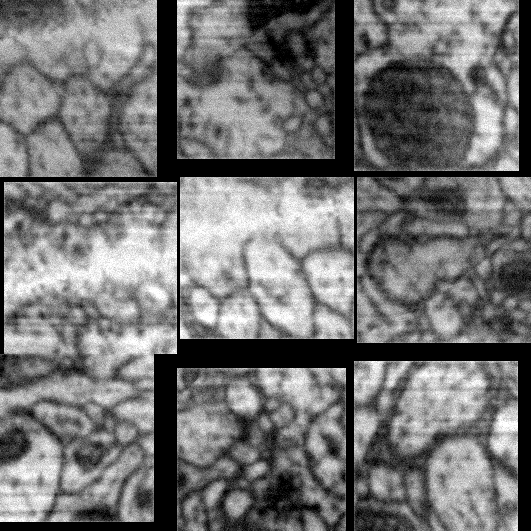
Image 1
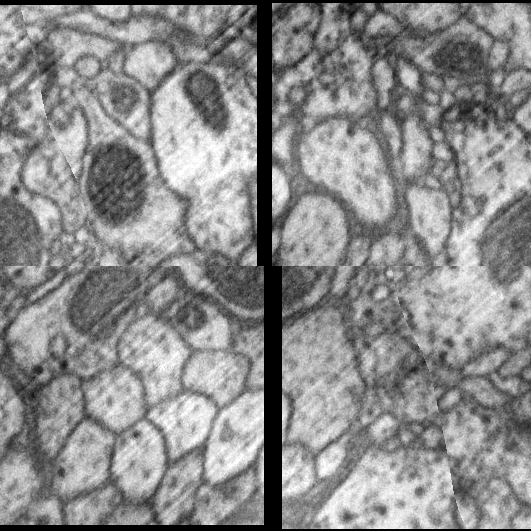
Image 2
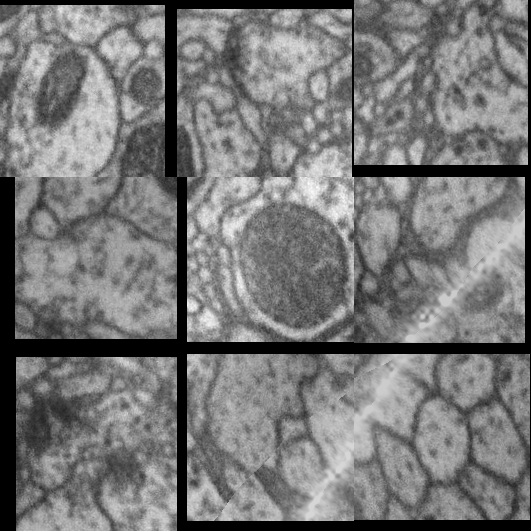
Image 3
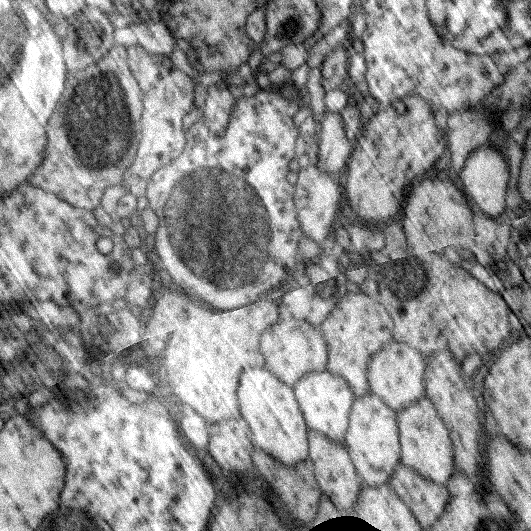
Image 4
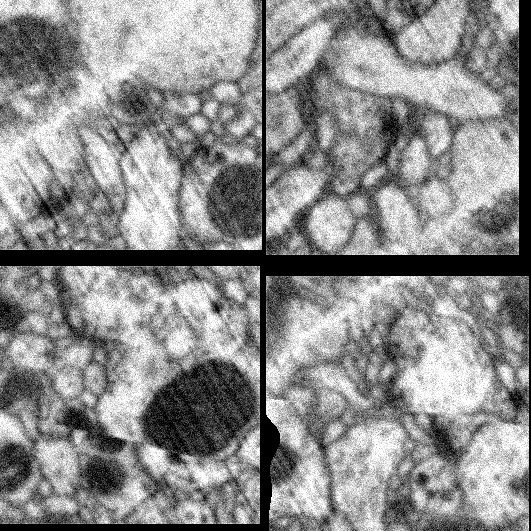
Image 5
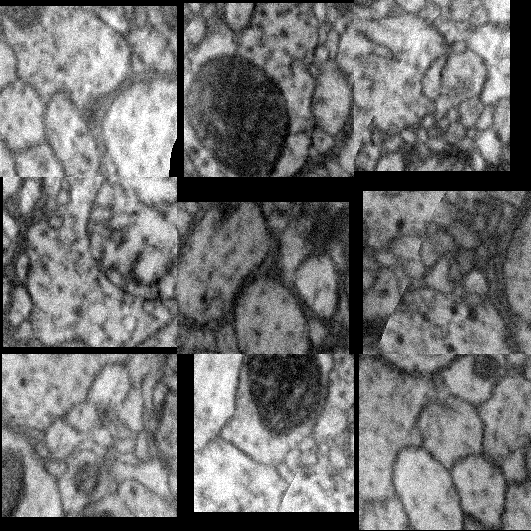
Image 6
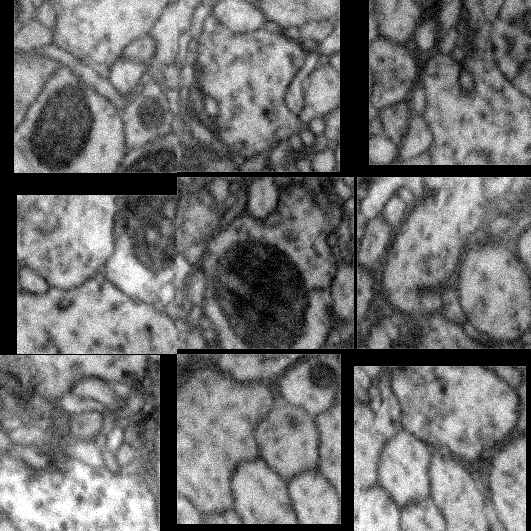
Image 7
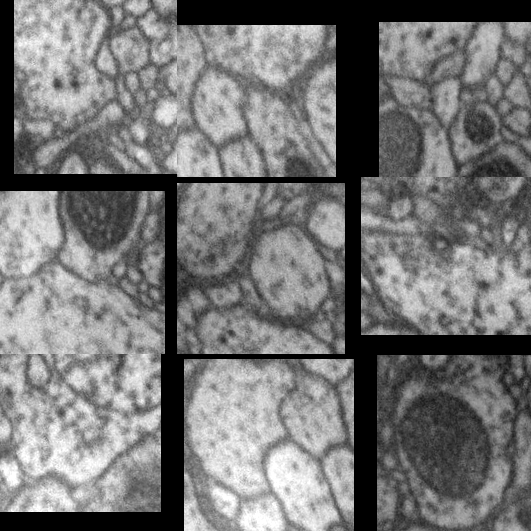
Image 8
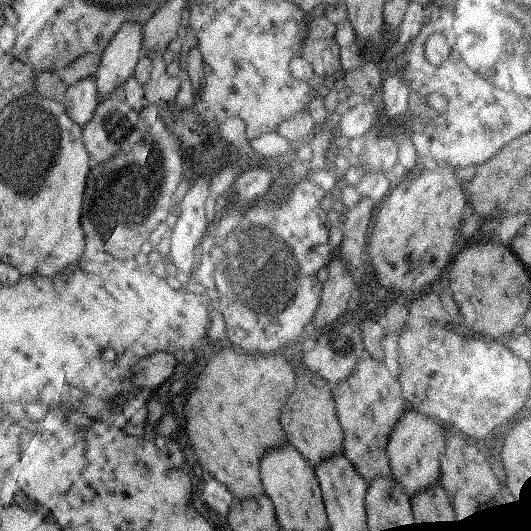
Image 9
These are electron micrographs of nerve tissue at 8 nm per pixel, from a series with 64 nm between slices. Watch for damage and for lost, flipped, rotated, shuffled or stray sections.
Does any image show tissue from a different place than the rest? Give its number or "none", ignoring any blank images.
5

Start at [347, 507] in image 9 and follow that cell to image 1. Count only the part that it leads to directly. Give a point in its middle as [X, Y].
[334, 276]

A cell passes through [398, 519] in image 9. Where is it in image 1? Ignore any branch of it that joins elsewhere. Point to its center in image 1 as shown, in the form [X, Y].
[1, 158]

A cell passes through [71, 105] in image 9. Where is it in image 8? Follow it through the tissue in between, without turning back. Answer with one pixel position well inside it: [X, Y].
[449, 95]

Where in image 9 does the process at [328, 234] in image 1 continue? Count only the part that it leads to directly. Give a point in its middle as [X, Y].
[309, 418]

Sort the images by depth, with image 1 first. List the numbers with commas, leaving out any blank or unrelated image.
1, 2, 3, 4, 6, 7, 8, 9

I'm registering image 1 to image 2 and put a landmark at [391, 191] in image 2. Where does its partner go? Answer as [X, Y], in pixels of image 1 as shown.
[385, 432]

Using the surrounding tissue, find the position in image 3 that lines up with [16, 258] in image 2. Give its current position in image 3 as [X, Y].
[264, 264]

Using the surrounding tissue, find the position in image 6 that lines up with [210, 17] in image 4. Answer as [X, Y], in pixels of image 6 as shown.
[366, 109]

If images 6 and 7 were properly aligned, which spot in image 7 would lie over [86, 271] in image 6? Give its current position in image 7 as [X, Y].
[494, 75]

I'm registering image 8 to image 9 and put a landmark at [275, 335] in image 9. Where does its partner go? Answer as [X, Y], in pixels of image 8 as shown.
[464, 513]

